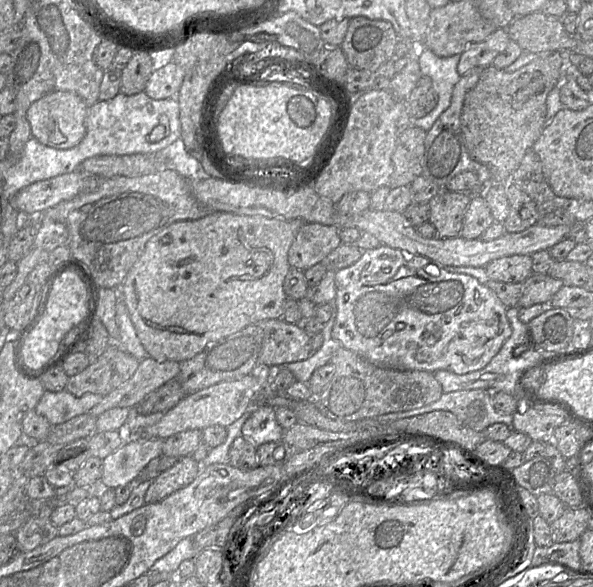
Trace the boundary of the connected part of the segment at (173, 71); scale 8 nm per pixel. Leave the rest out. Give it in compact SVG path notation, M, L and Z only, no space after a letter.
M170 61L152 72L145 86L145 93L152 99L161 100L176 97L183 83L184 72Z

